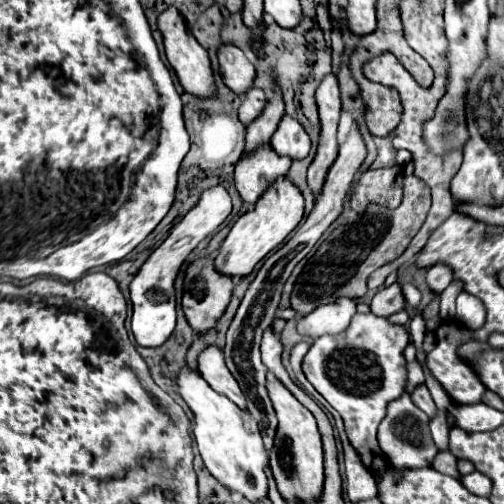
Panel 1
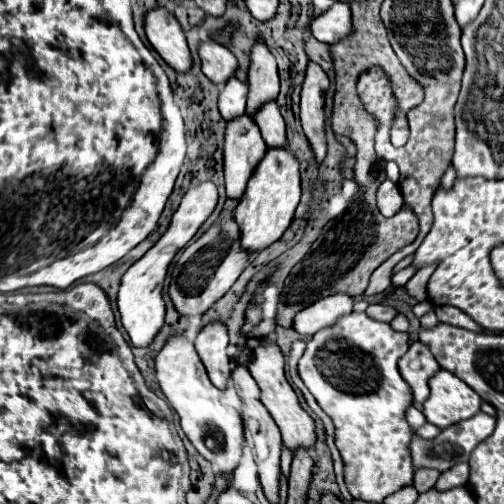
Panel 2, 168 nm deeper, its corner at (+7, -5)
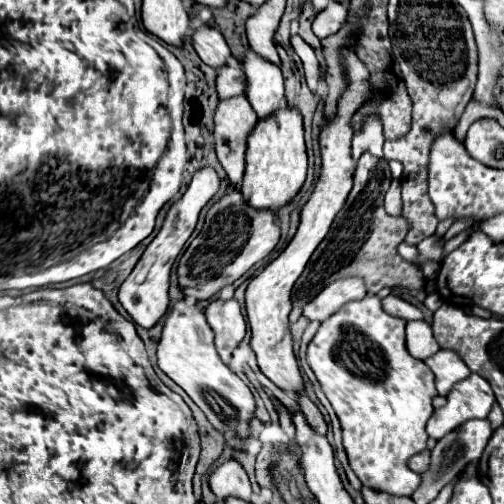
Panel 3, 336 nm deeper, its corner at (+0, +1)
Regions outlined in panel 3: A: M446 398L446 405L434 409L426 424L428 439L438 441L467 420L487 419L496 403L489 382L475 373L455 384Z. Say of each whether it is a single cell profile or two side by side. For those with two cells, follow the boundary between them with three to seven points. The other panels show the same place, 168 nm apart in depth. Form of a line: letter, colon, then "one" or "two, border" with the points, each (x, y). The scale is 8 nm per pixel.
A: one

